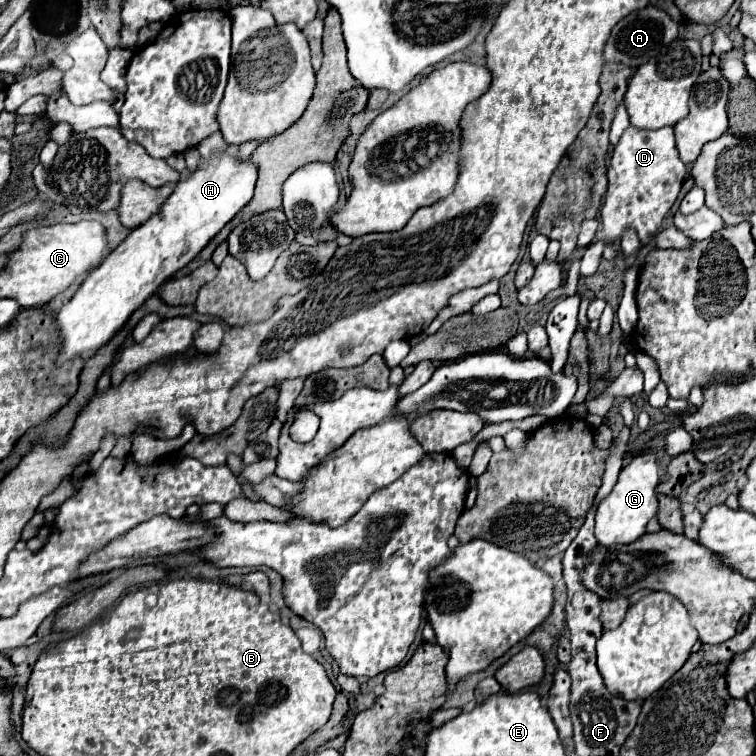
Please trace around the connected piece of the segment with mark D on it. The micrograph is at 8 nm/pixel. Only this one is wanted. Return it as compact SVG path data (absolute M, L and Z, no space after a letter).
M629 125L613 149L607 177L609 187L601 207L603 239L617 243L625 229L635 229L639 239L647 243L659 231L687 177L687 167L677 153L673 127L647 131Z

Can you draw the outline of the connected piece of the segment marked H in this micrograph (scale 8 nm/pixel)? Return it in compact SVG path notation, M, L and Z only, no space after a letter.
M237 147L213 151L201 165L203 167L177 181L159 213L135 227L127 239L89 273L73 299L61 307L57 323L63 335L63 351L57 359L57 367L71 361L75 355L99 351L137 307L141 307L173 273L195 259L199 251L251 201L257 165L249 159L239 159Z

